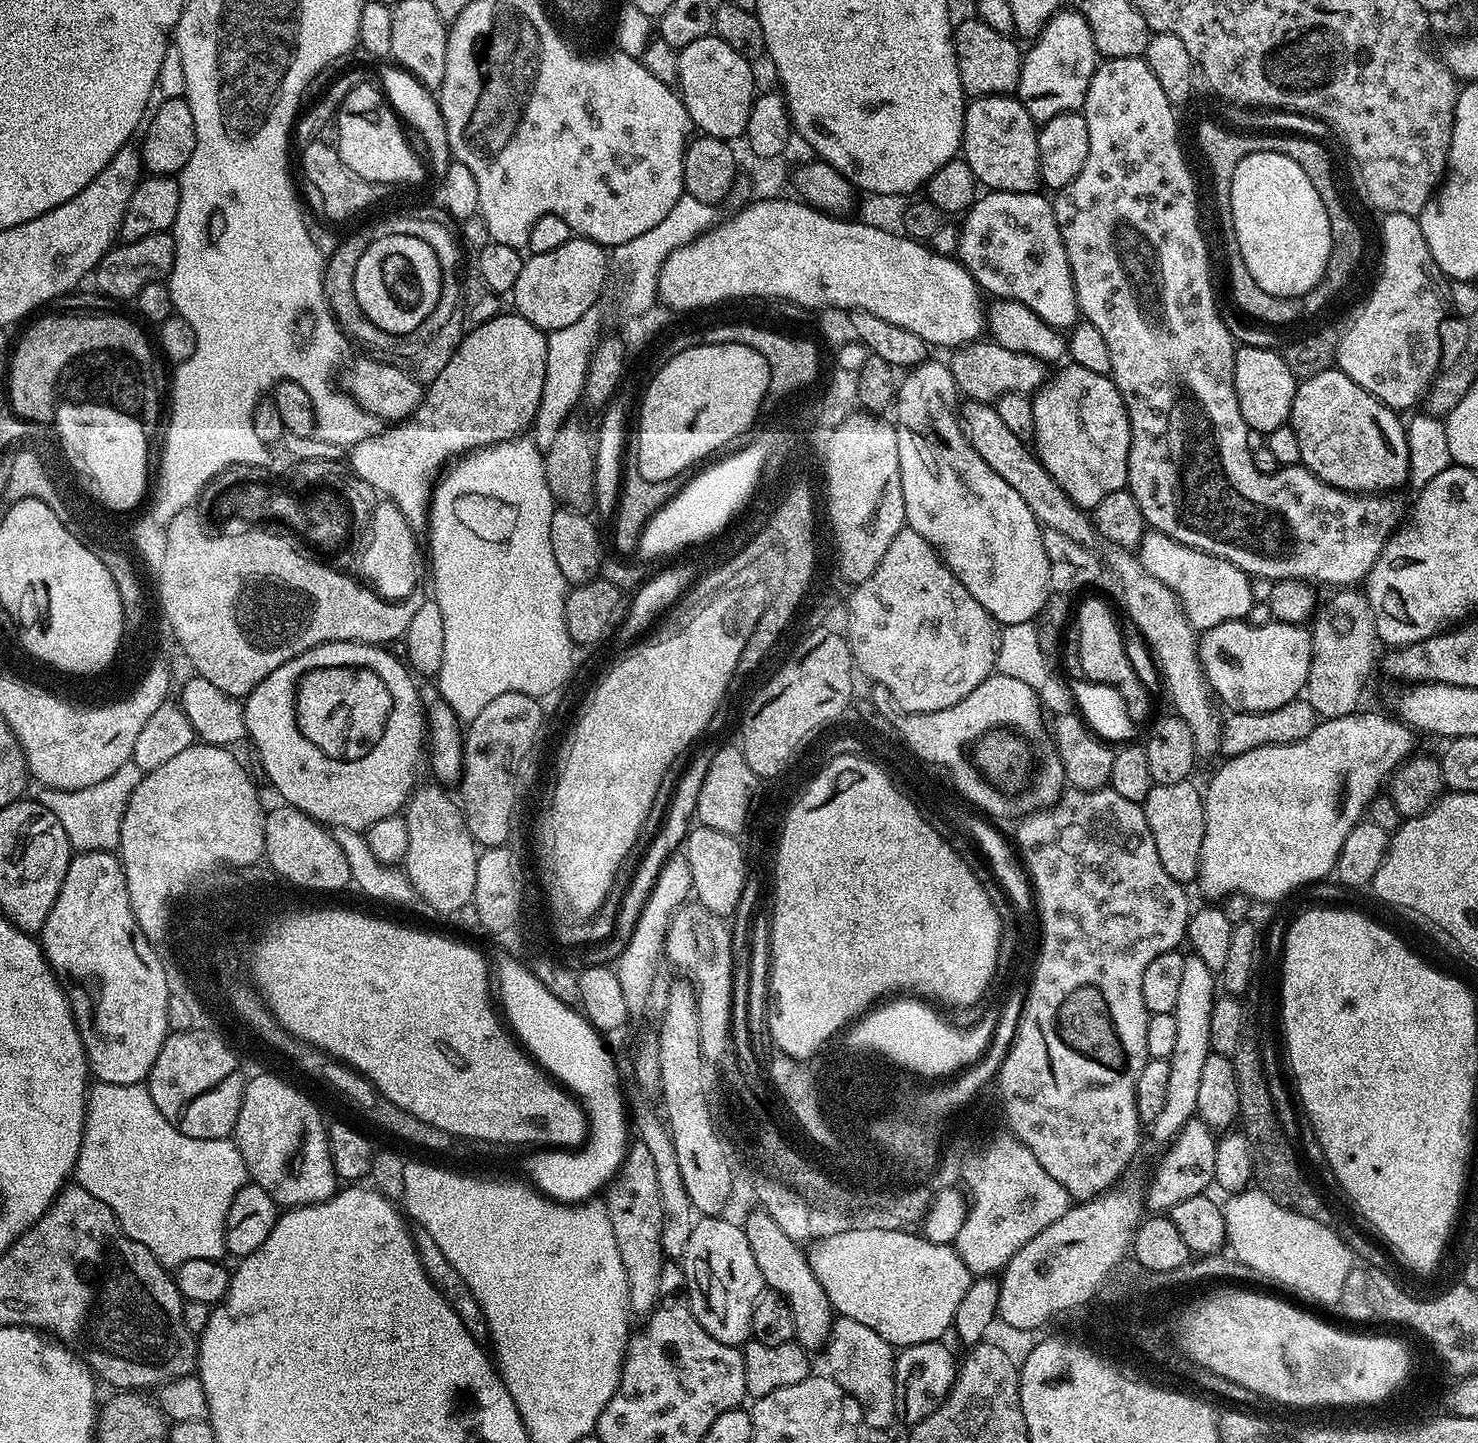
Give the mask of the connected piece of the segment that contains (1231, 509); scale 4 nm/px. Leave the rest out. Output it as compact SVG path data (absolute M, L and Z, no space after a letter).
M1131 56L1130 58L1107 58L1101 59L1096 65L1094 74L1090 78L1090 86L1086 90L1086 98L1084 99L1084 107L1082 114L1086 118L1086 131L1090 138L1090 151L1086 153L1086 162L1082 166L1082 170L1078 173L1078 178L1074 178L1074 182L1070 182L1070 186L1059 189L1055 193L1052 200L1052 209L1056 215L1058 222L1058 230L1062 234L1062 242L1066 246L1066 258L1070 262L1070 270L1074 278L1074 290L1078 298L1078 306L1080 307L1080 315L1085 321L1094 326L1098 326L1098 331L1102 334L1102 338L1106 341L1106 346L1110 349L1110 364L1112 366L1111 378L1118 386L1118 390L1124 396L1124 405L1128 411L1130 418L1130 462L1128 463L1128 483L1127 491L1131 492L1132 496L1138 502L1138 506L1144 515L1145 525L1149 529L1166 534L1170 538L1174 538L1178 542L1182 542L1191 548L1202 550L1206 554L1214 554L1218 558L1226 558L1226 562L1234 562L1234 566L1238 566L1243 572L1248 573L1253 578L1268 580L1267 582L1279 582L1281 580L1302 580L1311 582L1313 585L1321 586L1320 584L1340 584L1336 586L1356 586L1367 577L1368 571L1374 566L1374 562L1378 558L1378 554L1382 554L1382 546L1386 546L1386 542L1392 536L1392 533L1400 527L1406 516L1406 504L1399 500L1399 495L1396 494L1361 494L1358 492L1344 492L1340 488L1330 486L1326 482L1322 482L1322 478L1318 478L1315 474L1308 471L1303 466L1282 466L1274 474L1262 474L1258 470L1258 466L1254 466L1252 461L1252 448L1248 444L1248 436L1250 437L1250 429L1246 426L1246 422L1242 418L1242 410L1238 410L1238 394L1234 390L1234 358L1236 357L1237 341L1232 341L1232 332L1224 325L1224 320L1220 317L1220 312L1216 309L1216 296L1212 293L1212 272L1208 269L1208 244L1204 241L1204 232L1200 229L1200 208L1196 205L1196 180L1192 177L1192 172L1188 169L1188 164L1184 161L1184 152L1180 149L1180 128L1176 125L1177 109L1172 105L1170 100L1166 98L1165 91L1162 90L1161 83L1154 76L1154 71L1150 70L1144 58L1139 56Z

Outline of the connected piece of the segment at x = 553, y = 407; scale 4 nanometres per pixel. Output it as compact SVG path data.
M597 306L586 310L578 322L562 326L562 330L547 333L548 357L546 358L546 377L543 378L542 398L539 400L536 418L533 421L535 431L556 433L566 419L575 411L574 406L581 401L584 383L588 377L588 363L592 353L602 339L600 327L604 324L603 307Z

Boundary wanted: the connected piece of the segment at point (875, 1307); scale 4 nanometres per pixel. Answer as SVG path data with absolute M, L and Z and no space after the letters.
M867 1226L858 1229L846 1229L844 1233L830 1234L824 1236L820 1240L815 1241L807 1249L806 1257L808 1265L812 1267L812 1273L818 1278L818 1282L826 1290L826 1298L832 1303L833 1309L839 1315L853 1319L855 1322L862 1322L868 1326L874 1333L880 1335L891 1346L907 1346L910 1344L921 1344L922 1342L930 1342L931 1340L940 1340L943 1332L953 1327L955 1318L955 1310L958 1309L959 1302L966 1295L966 1290L971 1286L974 1275L963 1262L956 1248L952 1244L936 1244L934 1241L925 1239L923 1235L915 1236L912 1232L899 1232L896 1228L873 1228Z

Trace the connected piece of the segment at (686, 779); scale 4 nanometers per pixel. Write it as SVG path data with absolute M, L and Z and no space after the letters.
M711 745L698 751L681 776L663 824L660 824L657 834L646 846L634 870L632 879L628 883L628 887L624 889L624 895L616 913L611 936L603 941L587 943L586 945L580 944L573 947L576 949L573 950L572 956L580 963L580 966L607 965L617 961L623 950L627 948L627 944L635 932L635 926L641 918L641 912L645 908L645 904L655 886L655 882L657 882L665 861L683 845L688 837L688 833L691 831L692 821L696 815L699 791L702 790L703 779L706 778L706 773L709 770L710 762L713 761L716 749L715 745Z

